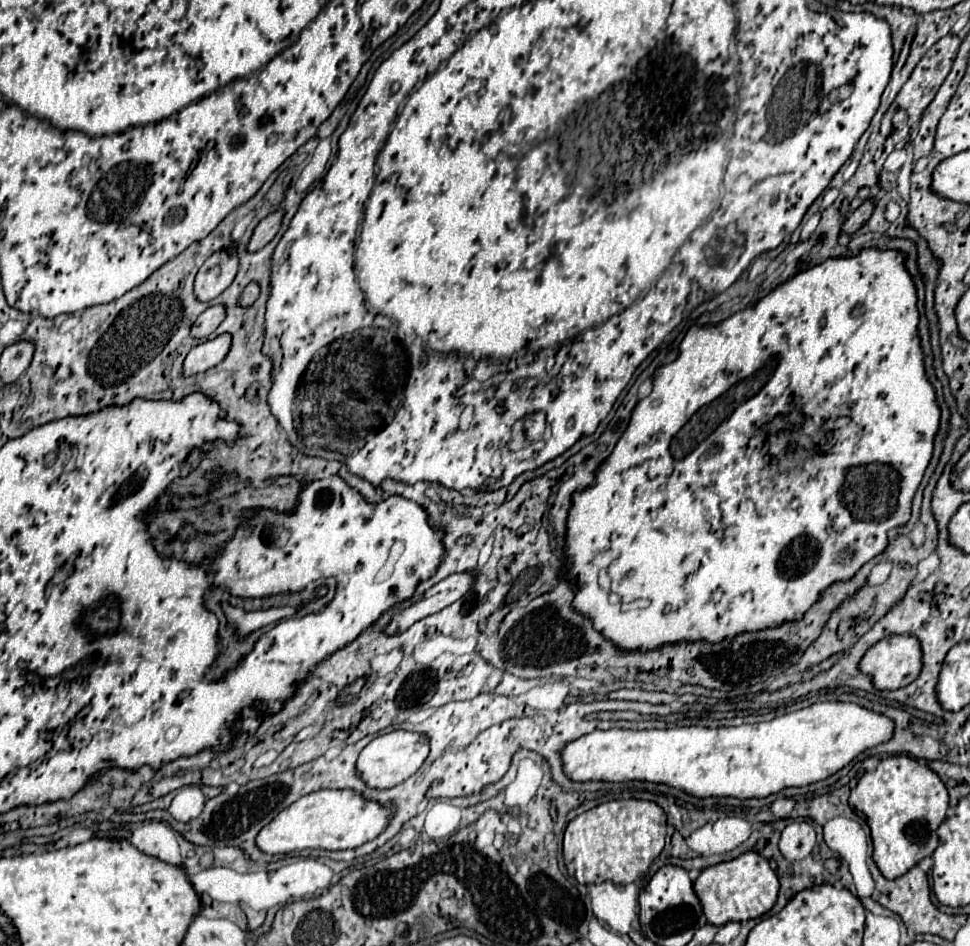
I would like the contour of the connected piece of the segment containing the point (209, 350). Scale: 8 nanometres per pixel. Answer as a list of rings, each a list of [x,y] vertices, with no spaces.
[[[222,333],[216,339],[208,339],[196,345],[184,361],[184,375],[196,375],[218,365],[218,361],[222,361],[222,357],[226,357],[228,351],[230,351],[230,333]]]

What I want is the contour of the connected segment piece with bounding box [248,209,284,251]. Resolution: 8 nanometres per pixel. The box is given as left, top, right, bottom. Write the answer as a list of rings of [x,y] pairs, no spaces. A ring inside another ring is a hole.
[[[282,209],[278,213],[270,213],[270,217],[262,219],[258,223],[258,227],[254,229],[254,235],[248,243],[248,251],[258,251],[262,249],[266,243],[270,243],[274,239],[274,235],[280,231],[280,225],[282,225],[282,219],[284,219],[284,213]]]

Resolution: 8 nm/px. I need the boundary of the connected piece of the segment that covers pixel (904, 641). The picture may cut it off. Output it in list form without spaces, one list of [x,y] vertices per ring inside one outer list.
[[[892,635],[882,641],[878,641],[874,647],[868,649],[864,659],[860,661],[860,671],[866,673],[876,689],[900,689],[918,679],[918,673],[922,671],[922,647],[918,645],[918,639],[912,635]]]

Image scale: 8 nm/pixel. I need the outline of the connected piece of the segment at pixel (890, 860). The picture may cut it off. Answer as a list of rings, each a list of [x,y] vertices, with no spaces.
[[[892,755],[883,758],[874,771],[860,777],[850,793],[850,807],[866,815],[874,845],[872,859],[884,877],[894,879],[934,855],[938,847],[936,829],[946,819],[948,791],[928,765],[922,765],[910,755]]]

